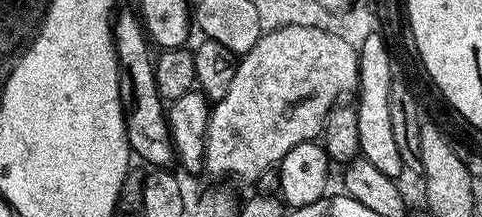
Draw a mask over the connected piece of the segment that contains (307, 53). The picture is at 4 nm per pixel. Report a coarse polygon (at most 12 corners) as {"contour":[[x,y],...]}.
{"contour":[[317,24],[265,31],[213,103],[205,173],[254,184],[357,88]]}

